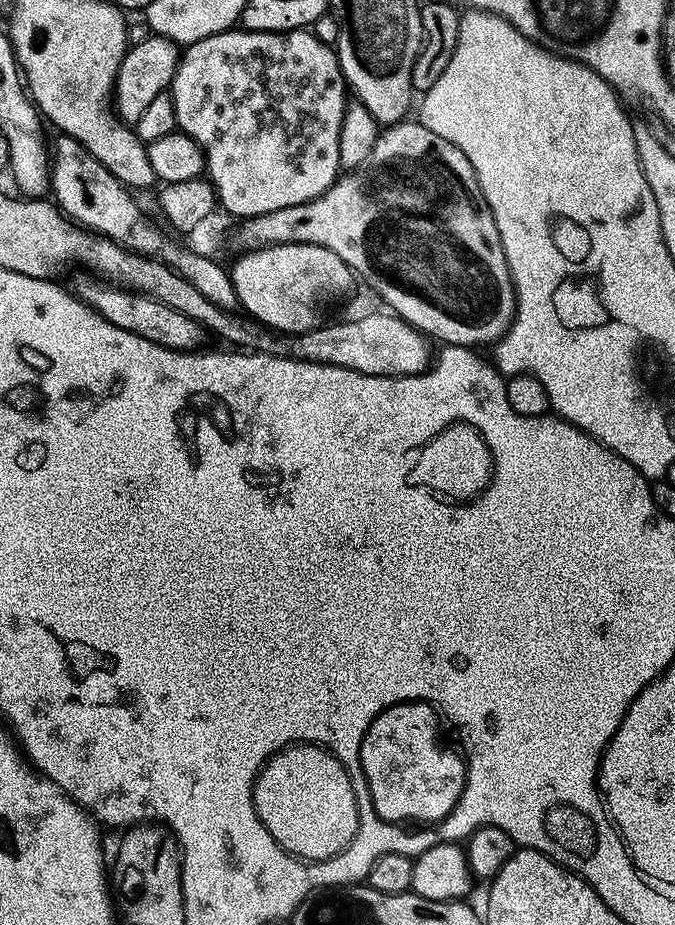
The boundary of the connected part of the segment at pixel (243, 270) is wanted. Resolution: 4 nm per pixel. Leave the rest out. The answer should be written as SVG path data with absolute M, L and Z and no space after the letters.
M274 244L245 251L230 271L241 309L252 320L280 334L301 333L317 327L324 307L346 295L354 280L353 271L342 258L310 244Z

